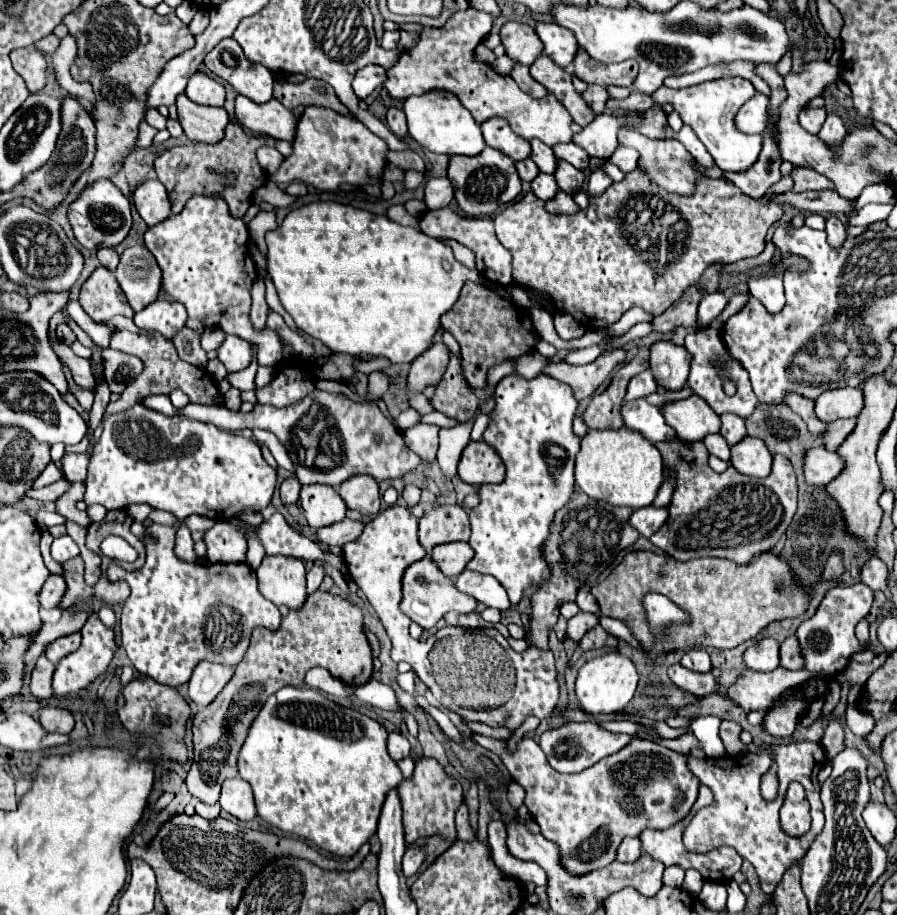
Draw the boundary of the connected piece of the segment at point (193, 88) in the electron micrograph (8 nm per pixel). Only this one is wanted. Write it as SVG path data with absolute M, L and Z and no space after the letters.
M196 71L190 77L190 81L186 85L186 95L188 95L188 99L192 99L198 105L216 105L216 107L220 107L226 101L224 87L218 81L204 75L202 71Z

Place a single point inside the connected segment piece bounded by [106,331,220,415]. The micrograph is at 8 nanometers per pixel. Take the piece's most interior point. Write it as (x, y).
(164, 371)

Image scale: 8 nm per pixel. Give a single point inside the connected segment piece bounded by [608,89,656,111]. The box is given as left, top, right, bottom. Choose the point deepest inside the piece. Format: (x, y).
(638, 101)

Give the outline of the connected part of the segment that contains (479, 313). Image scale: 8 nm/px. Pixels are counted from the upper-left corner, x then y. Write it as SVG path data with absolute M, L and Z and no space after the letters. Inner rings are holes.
M468 281L462 287L460 299L448 315L442 319L442 329L452 333L454 339L462 347L462 375L472 389L480 389L486 385L486 373L492 365L502 363L508 357L520 357L526 353L534 353L536 343L540 339L538 331L534 335L534 325L530 315L518 311L510 299L488 291L488 287L480 283Z

